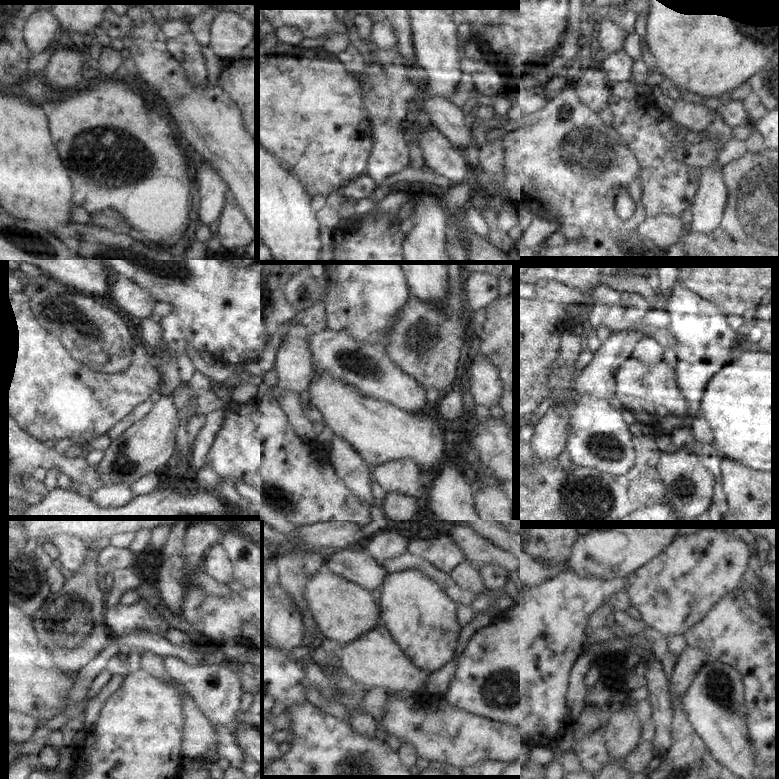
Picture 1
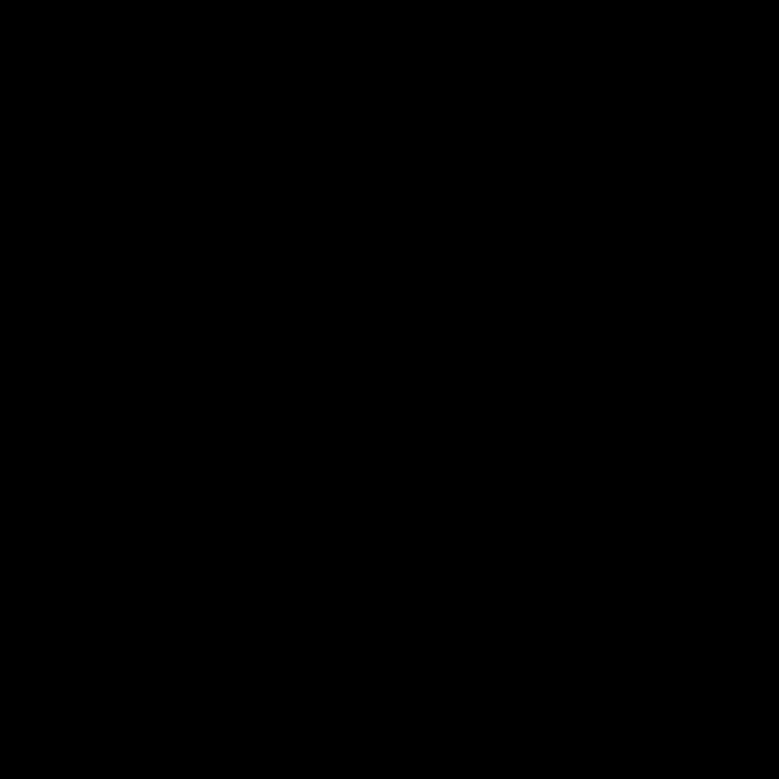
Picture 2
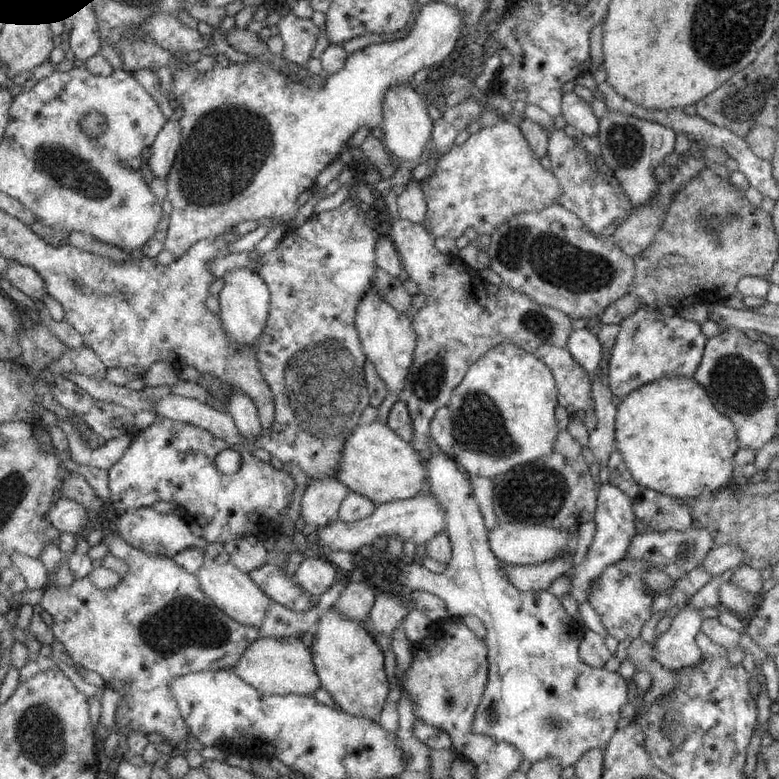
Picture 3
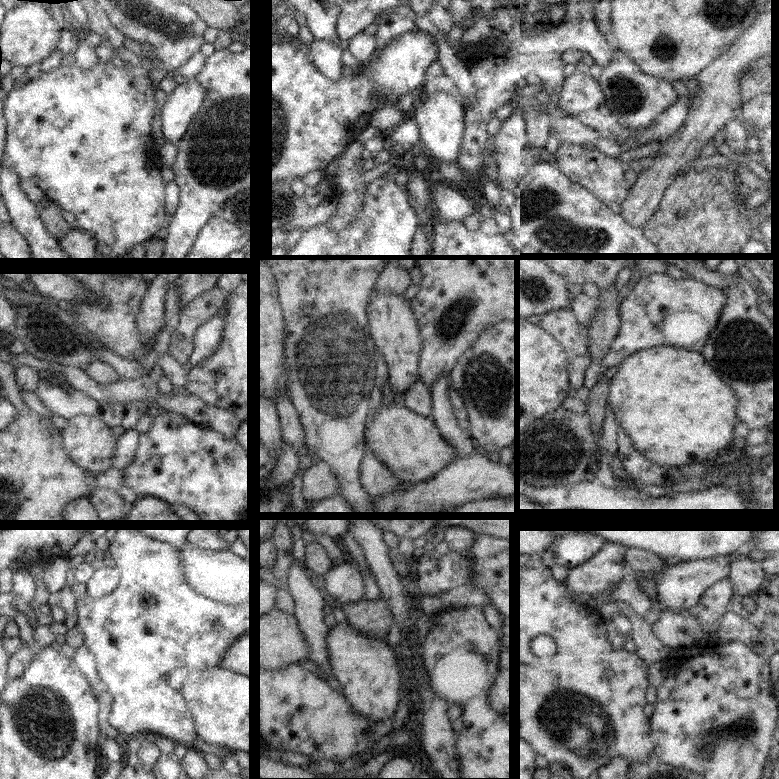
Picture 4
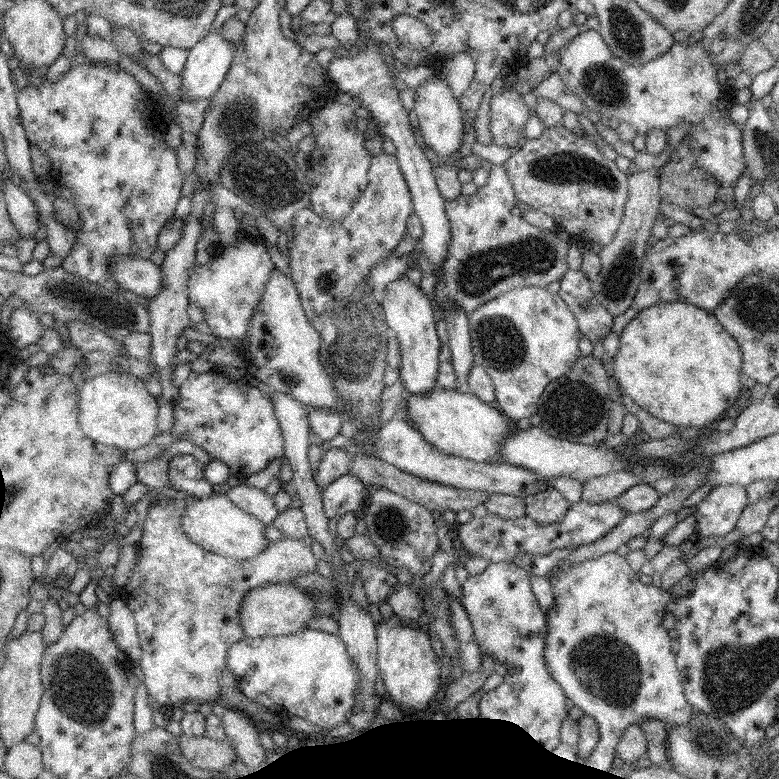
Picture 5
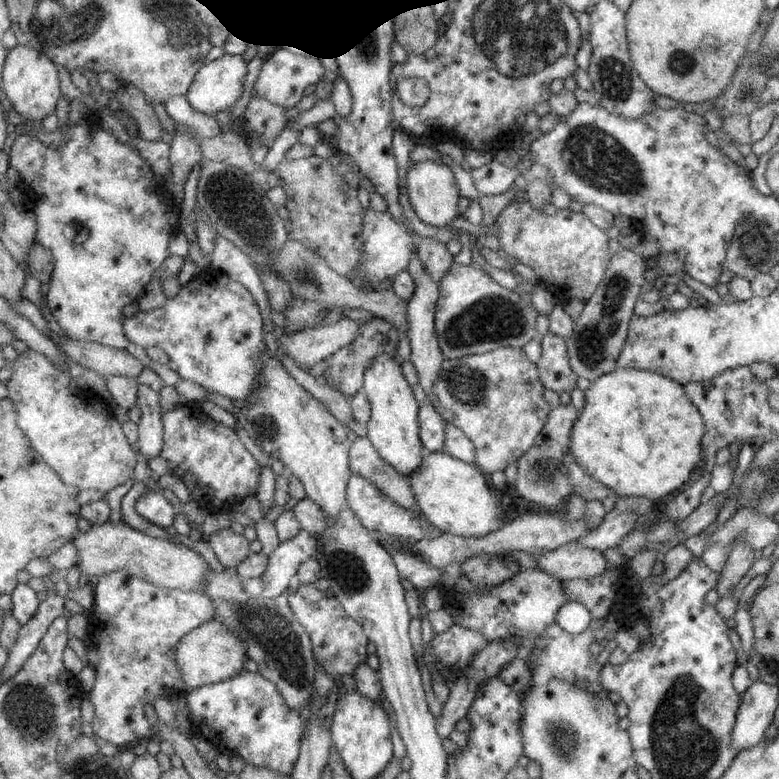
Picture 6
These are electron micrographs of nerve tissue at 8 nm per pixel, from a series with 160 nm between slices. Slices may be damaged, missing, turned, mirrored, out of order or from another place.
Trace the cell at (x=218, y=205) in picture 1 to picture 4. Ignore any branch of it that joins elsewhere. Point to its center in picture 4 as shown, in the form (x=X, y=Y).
(x=187, y=97)

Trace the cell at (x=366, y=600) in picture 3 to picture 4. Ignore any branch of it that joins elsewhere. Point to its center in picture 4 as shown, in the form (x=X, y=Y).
(x=344, y=582)

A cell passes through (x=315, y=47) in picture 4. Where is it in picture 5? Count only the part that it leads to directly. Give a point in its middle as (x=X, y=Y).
(x=365, y=76)

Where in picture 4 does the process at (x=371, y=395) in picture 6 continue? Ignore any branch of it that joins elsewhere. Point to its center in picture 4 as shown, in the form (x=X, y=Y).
(x=391, y=324)

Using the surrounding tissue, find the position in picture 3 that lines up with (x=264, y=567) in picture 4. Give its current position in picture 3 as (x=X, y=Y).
(x=255, y=585)

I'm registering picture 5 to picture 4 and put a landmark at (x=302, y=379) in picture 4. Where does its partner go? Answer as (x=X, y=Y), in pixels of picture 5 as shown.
(x=321, y=357)

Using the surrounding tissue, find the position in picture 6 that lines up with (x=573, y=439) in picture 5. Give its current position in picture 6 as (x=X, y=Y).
(x=541, y=505)

